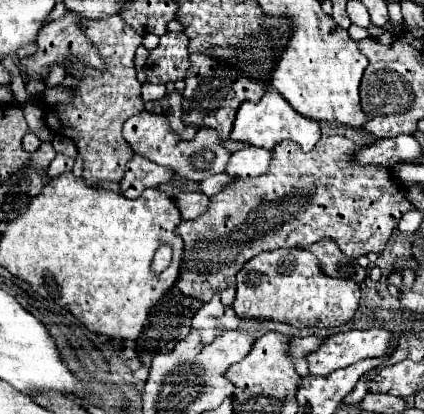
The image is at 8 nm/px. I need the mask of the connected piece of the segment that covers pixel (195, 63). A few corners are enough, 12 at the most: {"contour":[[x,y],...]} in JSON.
{"contour":[[190,55],[182,121],[228,139],[236,111],[266,81]]}

